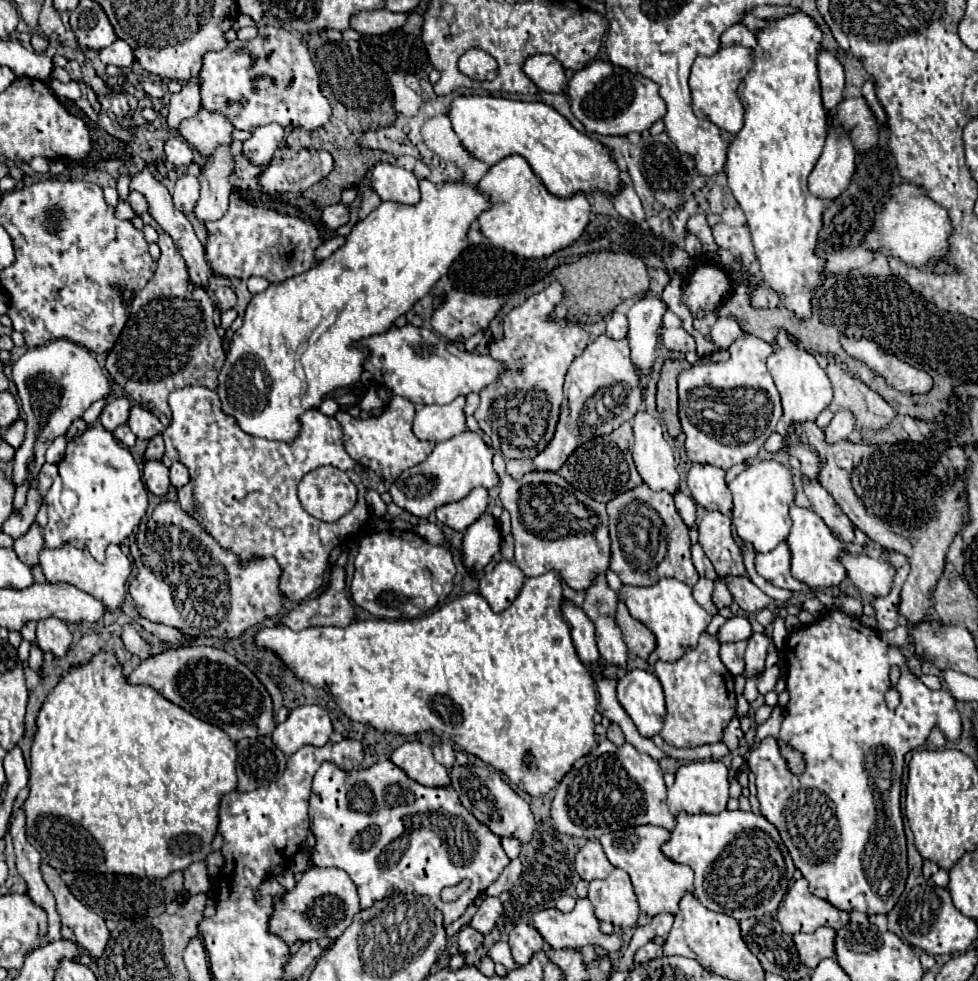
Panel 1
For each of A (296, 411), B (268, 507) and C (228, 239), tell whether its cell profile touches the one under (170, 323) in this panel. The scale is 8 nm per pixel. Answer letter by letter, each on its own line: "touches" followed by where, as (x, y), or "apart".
A: touches (219, 371)
B: touches (181, 388)
C: apart

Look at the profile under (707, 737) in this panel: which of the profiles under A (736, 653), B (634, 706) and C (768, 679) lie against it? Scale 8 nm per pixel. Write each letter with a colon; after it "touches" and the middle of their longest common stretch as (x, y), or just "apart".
A: touches (723, 663)
B: touches (658, 679)
C: apart

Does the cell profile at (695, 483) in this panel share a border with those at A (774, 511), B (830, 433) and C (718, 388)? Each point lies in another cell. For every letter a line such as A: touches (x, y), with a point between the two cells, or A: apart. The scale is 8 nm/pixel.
A: touches (732, 498)
B: apart
C: touches (710, 464)

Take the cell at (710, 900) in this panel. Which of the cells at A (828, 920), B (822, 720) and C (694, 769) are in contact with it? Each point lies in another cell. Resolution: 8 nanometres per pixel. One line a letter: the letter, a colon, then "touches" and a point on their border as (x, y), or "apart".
A: touches (783, 897)
B: touches (781, 839)
C: touches (700, 813)

